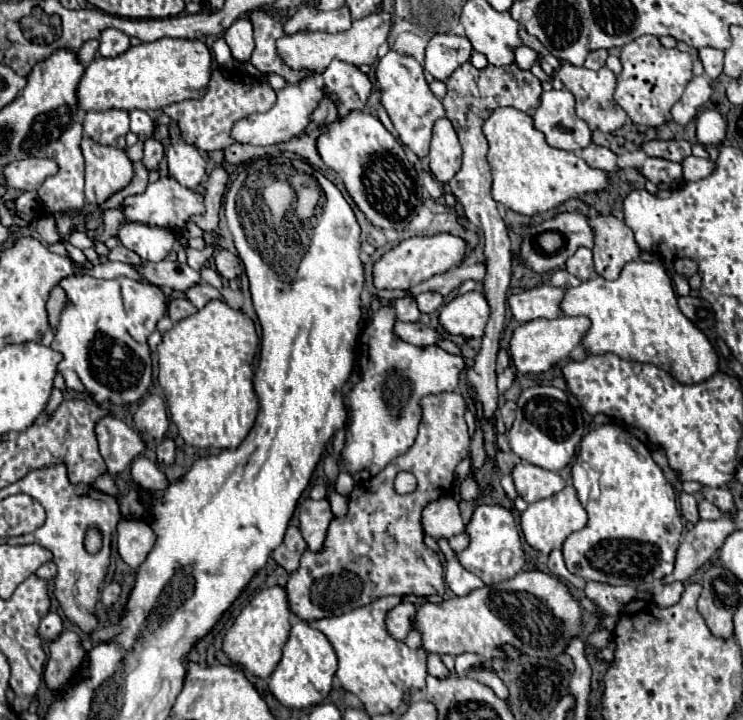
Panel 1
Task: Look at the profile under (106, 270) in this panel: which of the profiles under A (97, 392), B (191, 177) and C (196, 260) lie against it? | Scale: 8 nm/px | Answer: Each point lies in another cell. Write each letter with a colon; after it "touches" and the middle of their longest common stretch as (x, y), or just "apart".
A: touches (102, 277)
B: apart
C: apart

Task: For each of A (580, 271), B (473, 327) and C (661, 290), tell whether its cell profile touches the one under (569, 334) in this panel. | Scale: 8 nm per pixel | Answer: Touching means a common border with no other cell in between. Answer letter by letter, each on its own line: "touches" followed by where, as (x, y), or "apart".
A: apart
B: apart
C: touches (584, 316)

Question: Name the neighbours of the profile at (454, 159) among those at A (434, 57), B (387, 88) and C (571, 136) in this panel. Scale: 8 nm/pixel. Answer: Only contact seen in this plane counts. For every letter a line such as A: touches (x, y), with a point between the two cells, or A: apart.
A: apart
B: touches (431, 134)
C: apart

